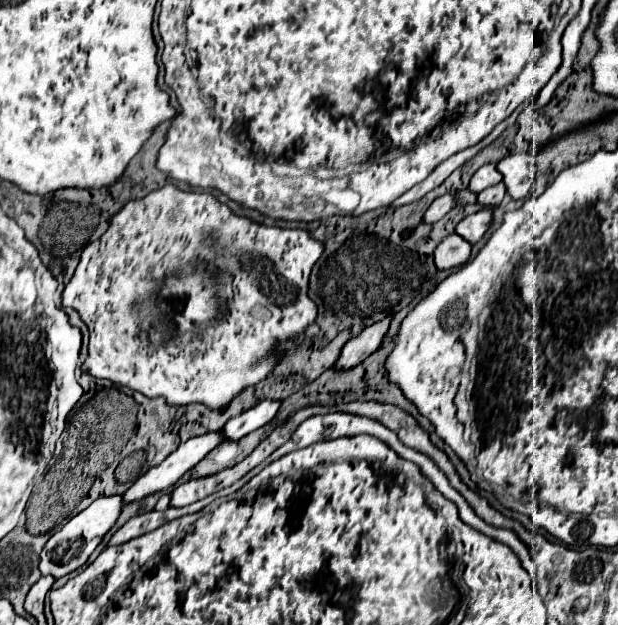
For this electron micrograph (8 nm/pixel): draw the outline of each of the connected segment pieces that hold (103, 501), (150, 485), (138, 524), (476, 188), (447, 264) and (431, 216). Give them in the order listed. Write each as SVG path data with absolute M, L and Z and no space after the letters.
M107 496L95 500L91 506L87 506L83 512L79 512L75 518L71 518L61 530L57 530L45 544L41 556L39 556L39 570L43 576L51 574L53 578L61 578L79 566L87 562L91 552L97 548L101 538L107 534L107 530L115 524L115 520L121 514L121 496Z
M221 432L195 436L187 442L183 442L159 466L149 468L143 476L139 476L135 480L135 484L123 494L123 504L139 502L145 496L163 492L165 488L173 486L187 470L191 470L199 460L203 460L221 442L223 442Z
M235 482L235 484L229 486L229 488L223 488L223 490L219 490L217 494L211 494L211 496L207 496L207 498L195 502L195 504L183 506L183 508L167 508L165 512L155 512L155 510L151 510L151 512L139 514L139 516L135 516L135 518L131 518L127 524L123 524L123 526L111 536L111 540L107 542L107 546L117 546L117 544L123 544L123 542L129 542L131 538L137 538L137 536L141 536L141 534L147 534L147 532L163 526L165 522L171 522L171 520L181 518L181 516L185 516L185 514L199 512L201 508L205 508L207 504L211 504L215 498L227 496L227 494L231 494L231 492L237 492L241 486L243 486L241 482Z
M491 162L491 164L481 166L481 168L473 174L471 184L469 184L469 190L475 192L475 194L479 194L481 190L485 190L485 188L489 188L489 186L493 186L493 184L499 184L499 182L501 182L501 174L499 174L499 170L497 170L497 164Z
M459 234L447 236L435 250L435 266L439 270L449 270L463 266L469 260L471 254L471 244L463 240Z
M445 194L445 196L437 198L437 200L427 208L423 220L425 220L427 224L433 224L433 222L441 220L441 218L443 218L449 210L453 210L455 206L457 206L457 198L455 198L453 194Z

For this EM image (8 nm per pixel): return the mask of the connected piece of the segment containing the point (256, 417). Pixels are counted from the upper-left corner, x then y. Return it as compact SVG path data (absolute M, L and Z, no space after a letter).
M263 400L263 402L259 402L257 406L245 410L243 414L231 418L231 420L221 428L223 440L235 442L235 440L247 436L249 432L253 432L253 430L265 426L267 422L273 420L273 416L275 416L275 412L279 410L279 406L281 406L281 402Z

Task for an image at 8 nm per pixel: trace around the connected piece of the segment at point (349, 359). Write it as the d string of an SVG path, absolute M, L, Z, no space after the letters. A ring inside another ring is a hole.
M385 318L383 322L377 322L373 326L369 326L367 330L363 330L361 334L357 334L355 338L351 338L343 350L341 350L341 356L337 358L335 362L335 370L349 370L351 366L357 366L361 364L365 358L369 358L383 342L383 336L389 328L389 320L391 318Z

